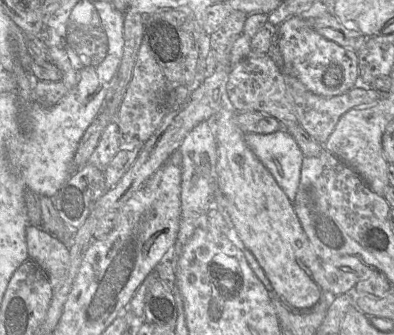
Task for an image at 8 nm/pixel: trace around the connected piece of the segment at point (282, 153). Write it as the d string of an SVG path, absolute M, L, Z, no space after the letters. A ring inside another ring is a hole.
M282 128L269 134L244 133L244 139L293 202L297 195L304 159L294 137Z

